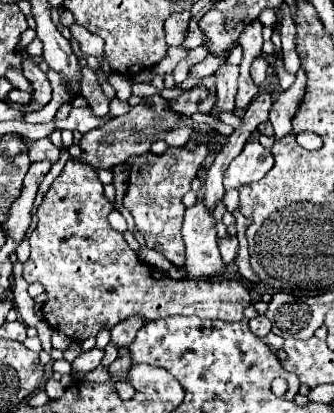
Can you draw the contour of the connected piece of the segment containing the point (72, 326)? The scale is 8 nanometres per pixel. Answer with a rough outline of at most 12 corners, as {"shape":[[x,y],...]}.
{"shape":[[70,157],[36,209],[28,283],[86,341],[138,315],[242,321],[236,279],[172,279]]}

